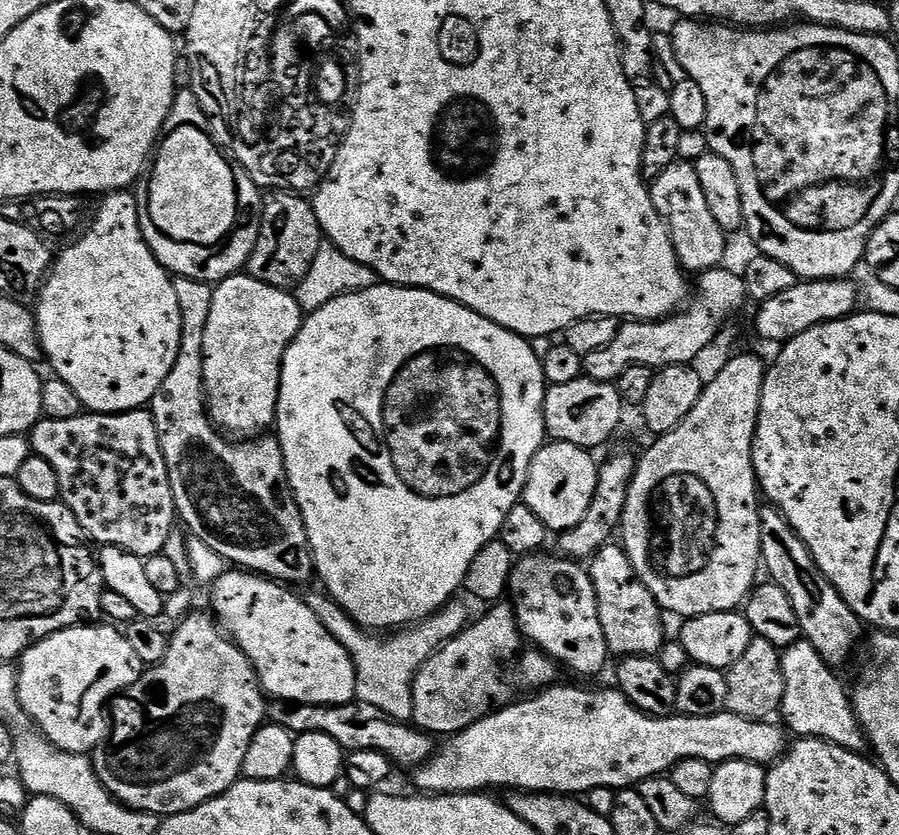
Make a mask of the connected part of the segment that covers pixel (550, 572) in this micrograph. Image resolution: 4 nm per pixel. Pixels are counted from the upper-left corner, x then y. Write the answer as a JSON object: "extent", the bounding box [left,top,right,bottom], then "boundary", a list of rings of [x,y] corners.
{"extent":[508,554,610,676],"boundary":[[[533,554],[517,559],[512,569],[508,587],[511,603],[516,610],[516,620],[520,624],[520,635],[527,643],[528,640],[532,643],[529,645],[556,661],[561,669],[569,668],[580,676],[596,676],[607,666],[610,653],[606,646],[606,634],[602,634],[602,622],[598,618],[598,602],[589,569],[583,563],[560,554],[544,555]]]}

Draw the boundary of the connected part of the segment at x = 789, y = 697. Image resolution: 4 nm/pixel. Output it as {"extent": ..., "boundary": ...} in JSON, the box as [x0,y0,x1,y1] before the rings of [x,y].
{"extent":[779,642,866,753],"boundary":[[[806,642],[792,644],[790,647],[783,649],[782,678],[786,680],[786,690],[782,694],[782,706],[779,710],[779,715],[784,716],[784,720],[782,719],[783,727],[791,735],[793,732],[793,737],[796,738],[825,740],[834,746],[842,746],[851,752],[863,753],[864,748],[866,748],[864,731],[860,729],[856,711],[852,709],[852,698],[849,689],[832,672],[835,672],[833,665],[826,663],[818,654],[818,650],[814,650],[814,646],[810,646]]]}

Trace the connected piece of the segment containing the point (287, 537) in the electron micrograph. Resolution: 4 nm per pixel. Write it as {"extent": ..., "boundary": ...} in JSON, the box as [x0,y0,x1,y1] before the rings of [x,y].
{"extent":[150,277,316,586],"boundary":[[[175,277],[172,281],[178,297],[178,310],[182,314],[182,338],[178,346],[178,358],[166,382],[158,386],[150,405],[152,421],[158,430],[158,442],[162,446],[162,458],[166,458],[166,470],[170,474],[170,490],[174,490],[174,502],[179,523],[191,535],[197,536],[210,550],[214,550],[229,565],[240,570],[267,576],[269,580],[288,586],[304,584],[316,576],[312,561],[312,547],[298,510],[298,502],[288,485],[282,446],[275,435],[265,434],[237,442],[213,424],[208,417],[204,395],[204,351],[202,342],[206,334],[206,322],[210,318],[210,305],[214,302],[213,285],[198,282],[194,278]]]}

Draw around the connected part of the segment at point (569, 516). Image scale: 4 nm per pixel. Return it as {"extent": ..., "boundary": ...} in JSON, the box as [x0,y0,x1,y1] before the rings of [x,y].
{"extent":[522,442,598,533],"boundary":[[[559,442],[545,443],[538,450],[528,471],[528,484],[524,487],[522,500],[553,533],[578,526],[586,510],[590,510],[590,498],[594,498],[598,482],[598,460],[592,456],[595,455],[587,448]]]}

